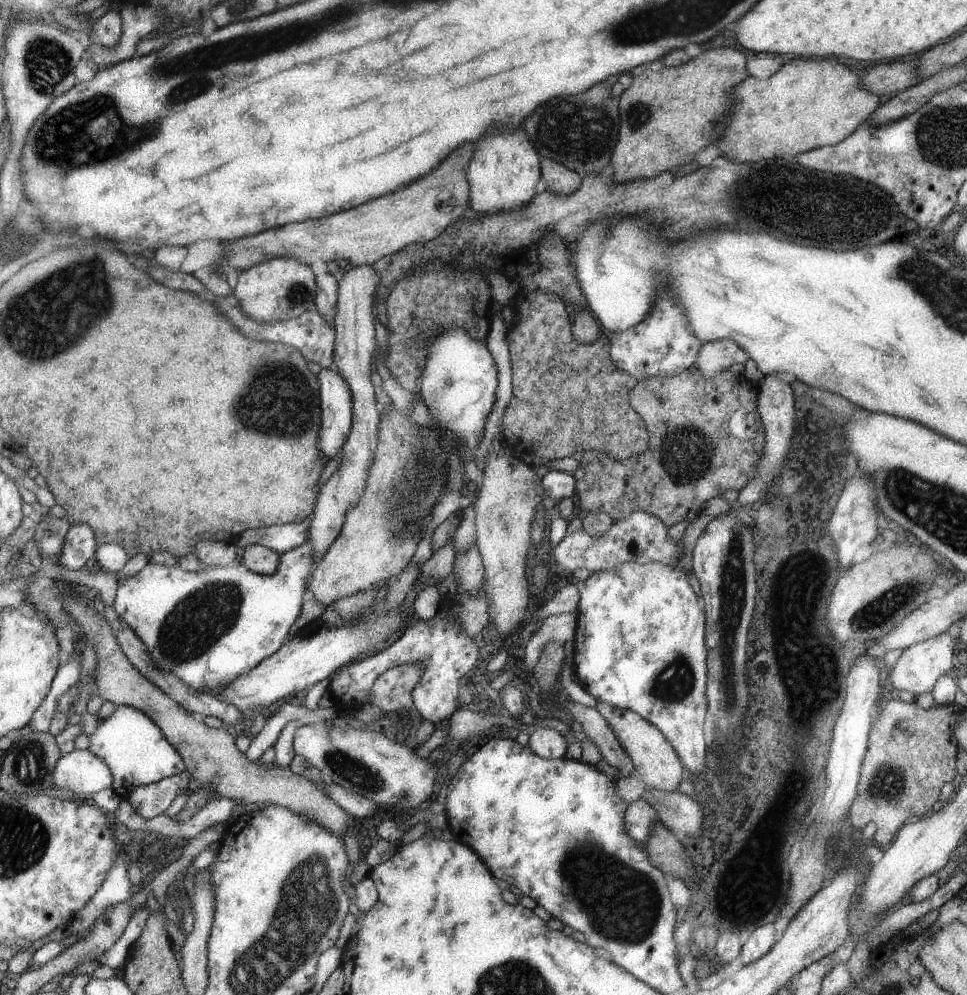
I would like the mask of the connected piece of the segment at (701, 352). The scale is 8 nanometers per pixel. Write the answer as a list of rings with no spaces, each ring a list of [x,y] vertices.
[[[730,338],[707,341],[702,343],[697,352],[695,365],[699,372],[707,378],[711,378],[731,364],[744,363],[748,359],[748,352]]]

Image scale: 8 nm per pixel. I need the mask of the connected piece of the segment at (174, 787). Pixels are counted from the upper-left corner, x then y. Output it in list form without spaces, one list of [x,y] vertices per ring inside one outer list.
[[[185,770],[170,777],[162,778],[156,783],[138,786],[134,793],[130,794],[128,802],[143,820],[153,818],[165,812],[181,788],[187,786],[187,782],[189,782],[189,775]]]

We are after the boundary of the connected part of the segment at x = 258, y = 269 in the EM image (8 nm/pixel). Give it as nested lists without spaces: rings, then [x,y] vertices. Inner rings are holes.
[[[285,257],[272,258],[241,270],[231,294],[238,300],[241,312],[255,322],[274,323],[289,320],[307,309],[313,310],[313,298],[316,297],[316,292],[311,269],[309,265],[299,264]]]

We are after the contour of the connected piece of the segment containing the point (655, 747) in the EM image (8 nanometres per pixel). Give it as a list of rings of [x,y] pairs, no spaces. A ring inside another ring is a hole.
[[[595,701],[594,709],[606,720],[616,739],[632,760],[632,774],[629,777],[620,777],[614,782],[619,798],[629,804],[641,797],[645,789],[677,791],[684,766],[679,764],[677,752],[673,752],[674,748],[667,744],[668,740],[663,738],[662,731],[657,730],[634,711],[623,710],[599,701]]]

